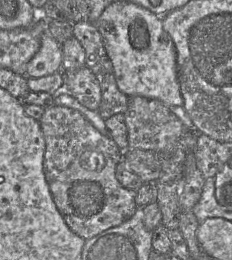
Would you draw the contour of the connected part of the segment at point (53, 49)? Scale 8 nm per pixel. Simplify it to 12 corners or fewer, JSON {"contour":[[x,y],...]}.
{"contour":[[46,32],[25,76],[61,71],[61,44]]}

